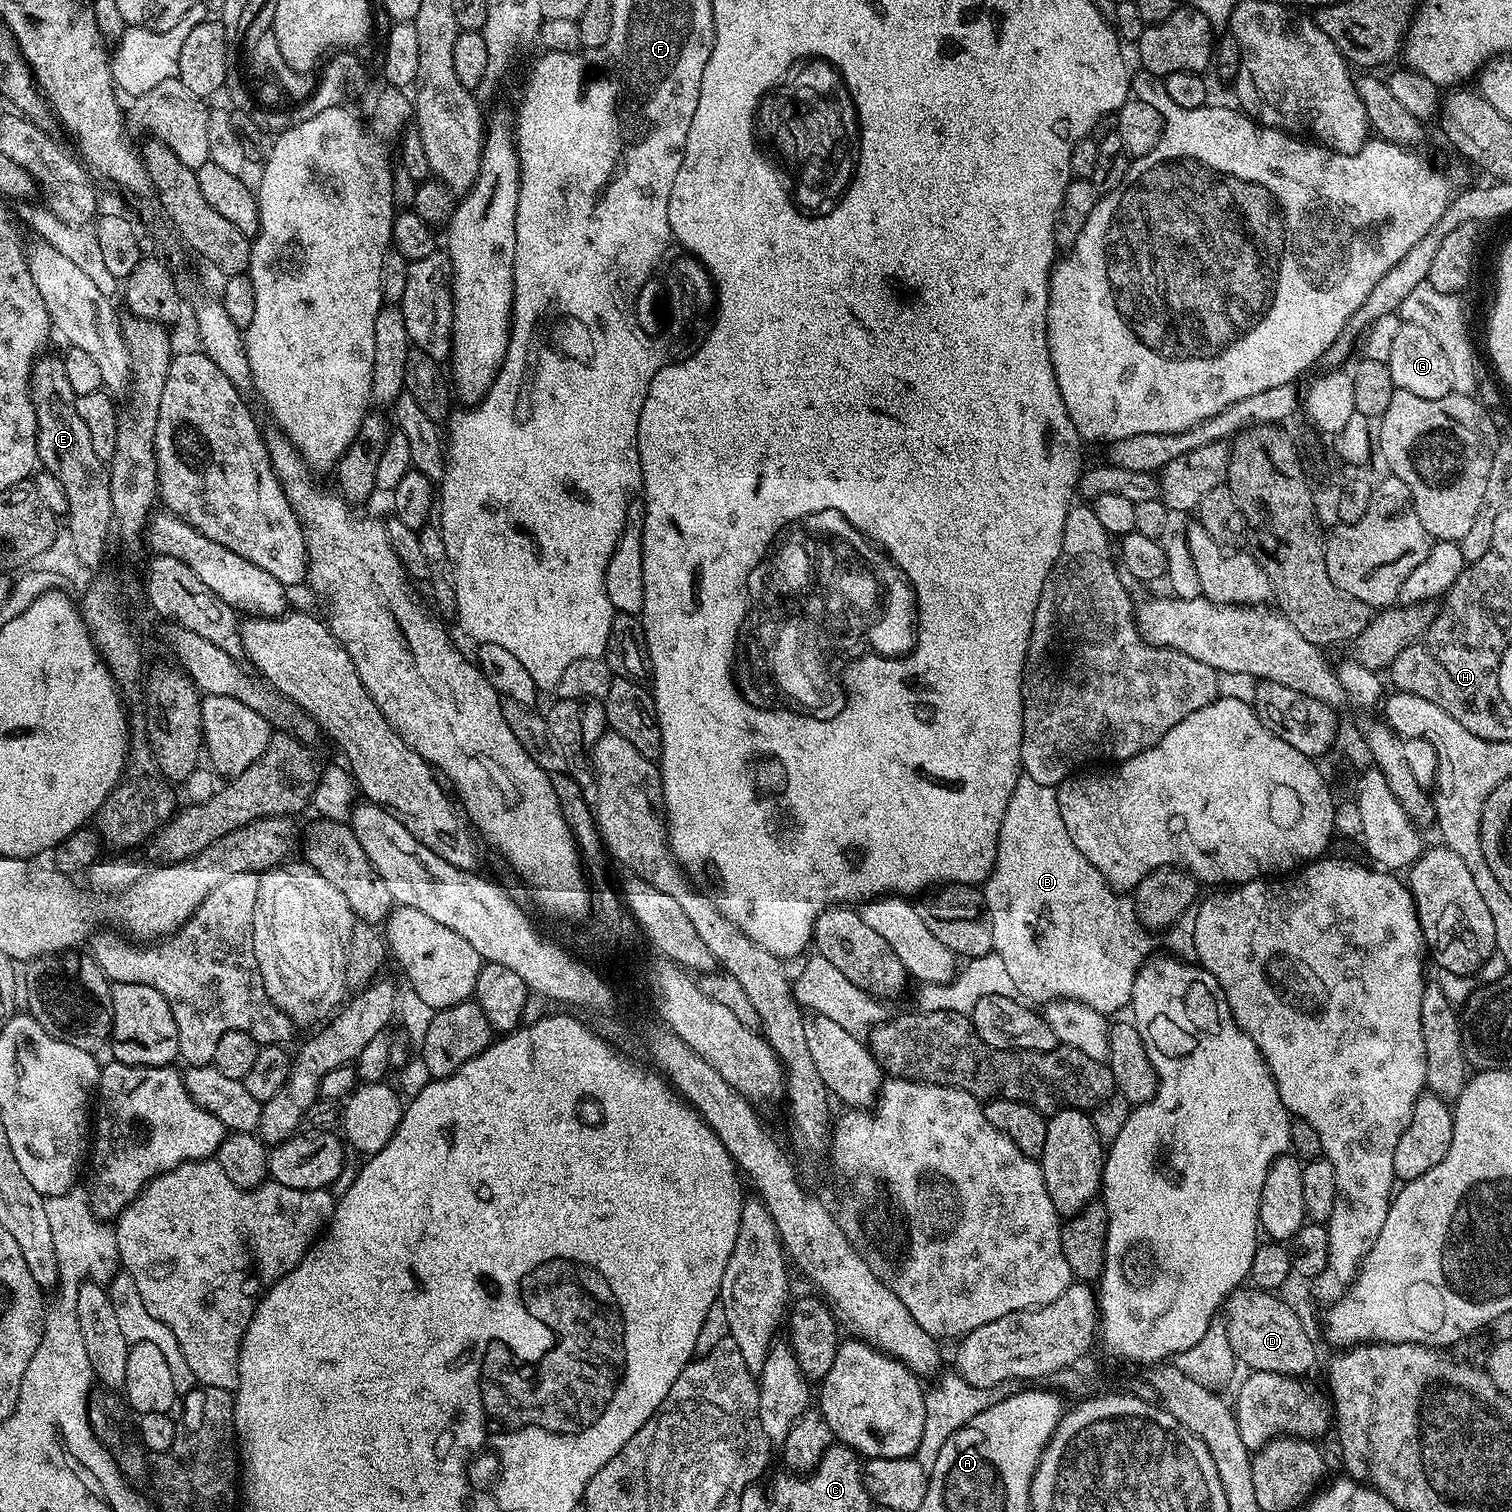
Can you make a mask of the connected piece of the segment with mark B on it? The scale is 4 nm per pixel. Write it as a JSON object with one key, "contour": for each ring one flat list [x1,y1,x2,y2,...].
{"contour":[[1021,775,1002,818,996,865,984,881,982,891,983,907,990,914,994,930,993,949,998,958,1002,958,1025,1001,1043,1006,1049,1000,1076,1000,1106,1017,1111,1017,1119,1008,1129,1007,1134,978,1154,952,1153,933,1140,923,1135,899,1128,894,1118,894,1084,857,1082,850,1074,846,1074,838,1066,834,1062,810,1058,810,1056,788,1042,786,1042,782]]}

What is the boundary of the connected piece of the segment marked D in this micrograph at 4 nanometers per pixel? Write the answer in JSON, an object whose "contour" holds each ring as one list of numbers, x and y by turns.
{"contour":[[1245,1290,1237,1291,1235,1294,1228,1297,1227,1300,1224,1301,1223,1311,1226,1314,1226,1333,1229,1334,1230,1346,1233,1348,1233,1354,1235,1359,1245,1364,1245,1369,1251,1370,1253,1372,1277,1372,1279,1376,1291,1376,1293,1378,1304,1378,1304,1375,1307,1374,1308,1371,1311,1370,1312,1367,1316,1364,1316,1348,1312,1345,1312,1336,1310,1333,1304,1329,1304,1324,1300,1321,1300,1316,1295,1312,1294,1309,1291,1308,1290,1305,1287,1304,1284,1300,1279,1300,1279,1295,1273,1294,1271,1292,1262,1292,1259,1290,1247,1290,1248,1292,1244,1292]]}

